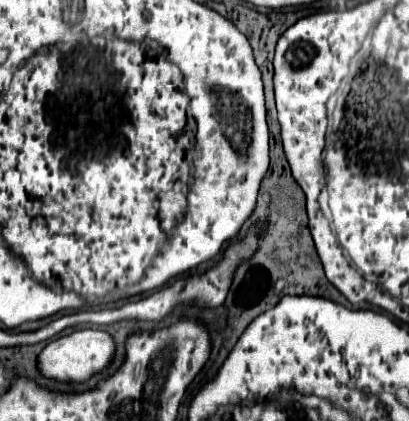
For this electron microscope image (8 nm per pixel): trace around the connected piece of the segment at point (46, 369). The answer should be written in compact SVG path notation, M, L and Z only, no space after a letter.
M78 330L70 336L58 338L52 344L48 344L38 356L38 368L42 370L44 376L56 378L60 382L84 382L94 372L106 368L112 356L114 356L114 340L110 334L100 330Z

